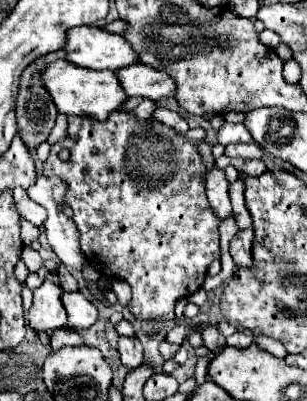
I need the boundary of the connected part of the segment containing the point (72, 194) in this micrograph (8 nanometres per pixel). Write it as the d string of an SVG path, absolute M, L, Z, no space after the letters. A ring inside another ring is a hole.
M113 112L105 122L69 116L67 136L51 146L49 158L43 162L43 172L51 172L51 176L59 176L69 184L65 202L73 208L73 222L81 234L81 250L87 262L101 274L121 278L131 286L131 314L141 320L171 320L175 318L175 302L199 290L209 264L219 260L219 218L215 218L207 202L203 162L199 162L199 144L207 142L205 130L195 128L179 134L157 120L143 124L147 130L141 130L139 118L131 112ZM153 136L167 138L169 146ZM61 148L71 150L67 162L61 162L57 156Z

